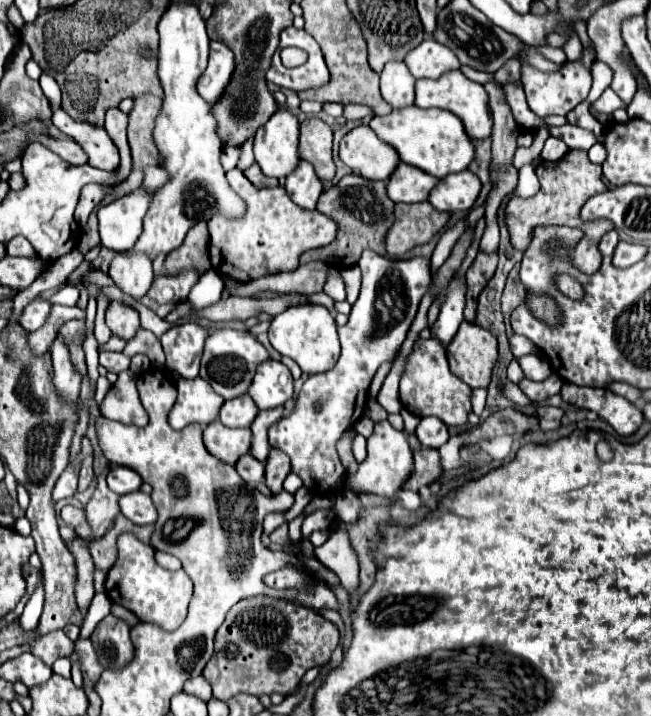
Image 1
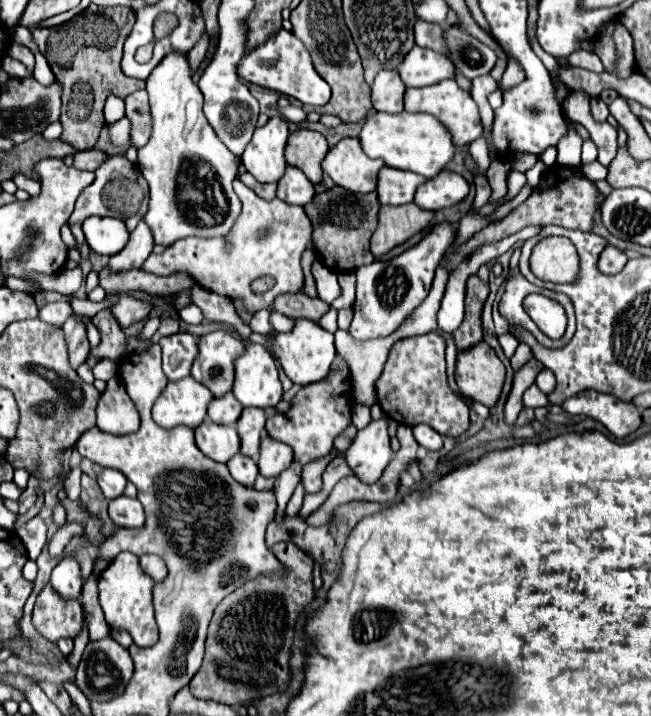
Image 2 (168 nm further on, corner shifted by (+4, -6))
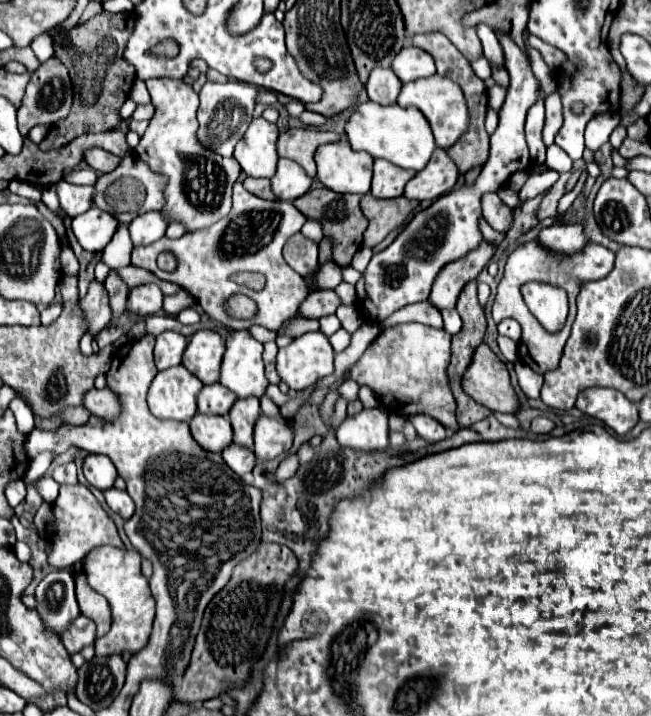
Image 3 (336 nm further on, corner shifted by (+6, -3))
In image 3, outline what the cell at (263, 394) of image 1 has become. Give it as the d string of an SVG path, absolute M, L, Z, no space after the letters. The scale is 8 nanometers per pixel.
M234 331L230 337L226 337L220 383L234 391L238 399L262 397L266 393L270 383L264 377L262 343L248 331Z

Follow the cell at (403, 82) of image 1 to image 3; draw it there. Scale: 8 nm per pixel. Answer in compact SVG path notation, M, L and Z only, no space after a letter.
M382 67L372 69L370 79L366 83L368 97L374 103L380 103L380 105L394 105L400 89L402 89L402 83L394 75L394 71L392 69L382 69Z

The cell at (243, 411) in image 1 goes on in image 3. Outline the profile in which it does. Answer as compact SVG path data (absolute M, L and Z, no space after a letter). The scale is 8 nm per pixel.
M206 385L200 395L198 395L198 411L206 413L206 415L220 415L226 417L228 411L232 409L232 405L236 403L236 395L226 389L224 385Z

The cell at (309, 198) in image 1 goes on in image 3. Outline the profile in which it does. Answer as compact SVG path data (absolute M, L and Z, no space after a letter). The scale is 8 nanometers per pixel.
M290 159L278 161L278 171L270 181L276 199L282 201L294 201L302 197L312 185L312 179L304 173L304 169L300 169L300 165L296 165L296 161Z

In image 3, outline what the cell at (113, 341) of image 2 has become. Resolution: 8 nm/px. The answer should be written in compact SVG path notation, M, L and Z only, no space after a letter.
M110 273L104 281L104 287L108 291L110 297L110 309L112 309L112 323L118 321L118 317L124 313L126 309L126 297L128 297L128 287L124 285L124 281L120 281L116 277L116 273Z

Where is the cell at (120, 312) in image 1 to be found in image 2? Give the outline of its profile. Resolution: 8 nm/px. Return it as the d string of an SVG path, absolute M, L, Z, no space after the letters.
M122 294L122 300L114 306L112 312L114 312L116 320L120 322L120 326L122 328L128 328L130 324L148 318L148 314L152 312L152 308L150 308L150 304L138 300L138 298L132 298L132 296Z

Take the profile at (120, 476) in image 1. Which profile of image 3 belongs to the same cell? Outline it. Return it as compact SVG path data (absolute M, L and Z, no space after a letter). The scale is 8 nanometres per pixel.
M88 455L84 461L84 477L88 479L88 483L100 491L112 489L114 481L118 477L116 467L112 465L112 461L108 461L108 457L104 455Z

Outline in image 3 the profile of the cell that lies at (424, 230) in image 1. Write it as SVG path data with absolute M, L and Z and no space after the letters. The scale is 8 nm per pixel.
M364 195L362 211L370 221L370 225L364 233L364 245L366 247L378 245L390 231L402 227L410 219L410 215L416 211L416 207L418 207L418 203L408 201L406 197L378 201L372 195Z

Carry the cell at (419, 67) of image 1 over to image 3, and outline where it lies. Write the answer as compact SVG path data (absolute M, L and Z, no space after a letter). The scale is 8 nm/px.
M404 45L404 49L394 57L392 71L402 83L410 83L422 77L432 77L436 73L434 57L426 53L424 49L418 49L414 45Z

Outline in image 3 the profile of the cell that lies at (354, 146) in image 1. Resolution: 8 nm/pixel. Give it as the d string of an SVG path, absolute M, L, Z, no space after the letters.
M348 139L320 145L316 149L318 179L336 193L370 193L372 155L354 151Z

